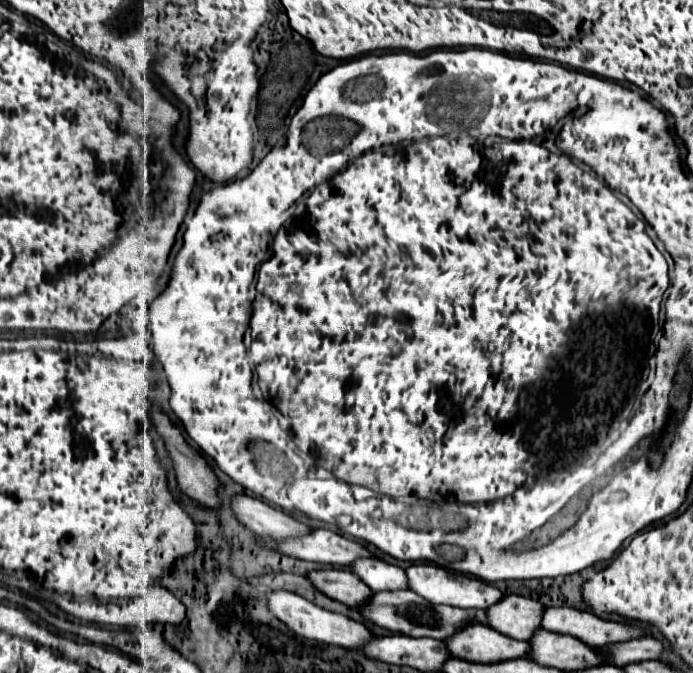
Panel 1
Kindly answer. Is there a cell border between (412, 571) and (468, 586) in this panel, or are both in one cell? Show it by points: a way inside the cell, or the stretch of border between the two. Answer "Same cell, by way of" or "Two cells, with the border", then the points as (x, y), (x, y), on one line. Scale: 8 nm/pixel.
Same cell, by way of (417, 579)

